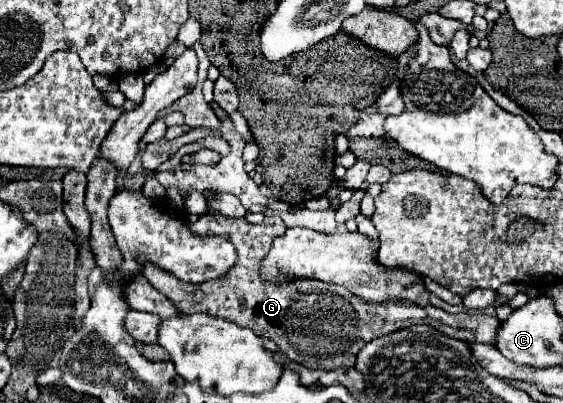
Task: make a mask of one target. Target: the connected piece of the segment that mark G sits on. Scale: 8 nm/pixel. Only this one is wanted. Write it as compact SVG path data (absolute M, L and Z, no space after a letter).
M214 214L200 216L198 222L192 224L196 234L208 236L224 236L238 250L236 266L220 280L204 282L204 284L188 284L178 282L178 278L170 278L170 274L162 274L162 270L154 270L154 266L146 266L144 278L166 298L170 298L184 314L206 312L210 316L226 318L238 326L246 326L254 330L258 336L270 338L276 346L292 360L306 368L322 368L336 370L340 366L354 366L358 352L372 342L374 338L392 334L396 330L404 330L416 324L432 326L434 330L470 342L494 344L494 330L498 330L498 318L492 316L470 316L470 314L448 314L434 306L372 306L366 302L358 302L354 294L350 294L342 286L326 284L326 282L292 282L290 286L266 286L262 278L258 278L260 262L270 250L270 242L274 236L284 234L286 226L280 216L266 216L262 224L248 224L244 218L226 218L222 220Z

